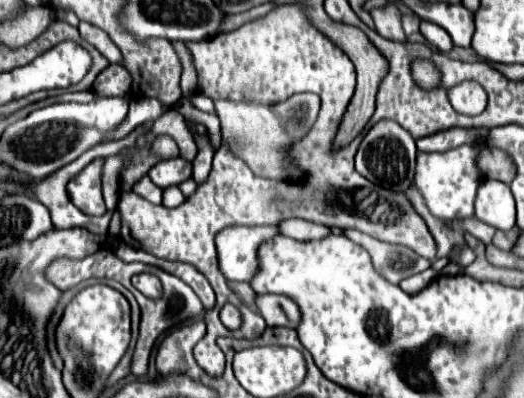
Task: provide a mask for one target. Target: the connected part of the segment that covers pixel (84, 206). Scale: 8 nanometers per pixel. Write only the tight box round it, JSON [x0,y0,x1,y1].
[67,158,107,216]

